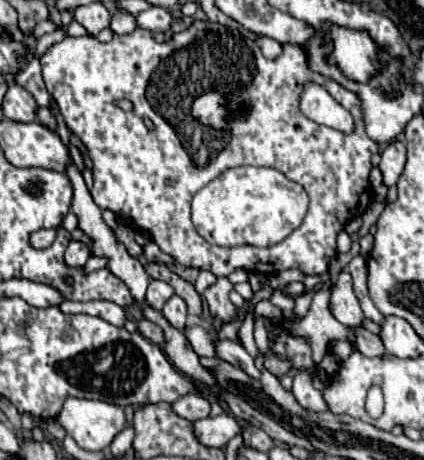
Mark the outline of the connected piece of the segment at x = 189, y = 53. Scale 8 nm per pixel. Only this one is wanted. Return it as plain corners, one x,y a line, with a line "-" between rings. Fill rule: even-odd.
194,21
194,23
190,25
190,31
188,31
188,33
190,33
190,35
184,33
184,37
180,35
180,39
184,39
184,41
180,41
180,43
176,43
176,39
174,39
174,47
172,47
172,43
156,43
156,41
152,39
152,33
150,33
150,31
144,31
144,29
136,29
132,35
114,35
114,39
112,39
110,43
100,43
96,37
90,37
90,35
84,35
84,37
70,37
70,35
66,35
60,43
54,43
54,45
40,57
42,77
44,77
44,83
46,83
48,93
50,93
52,99
56,101
56,105
58,105
58,109
60,109
60,113
62,113
66,125
68,125
68,129
70,129
72,133
76,133
76,135
84,141
84,145
88,147
88,153
90,153
90,157
92,157
92,161
94,161
94,169
92,169
92,173
94,173
92,197
94,197
96,205
98,205
100,209
110,209
110,211
114,211
116,215
120,215
120,217
124,217
124,219
132,219
132,221
130,221
132,227
144,229
144,231
152,237
152,241
158,243
158,247
160,247
164,253
172,255
180,265
184,265
184,267
206,269
206,271
214,273
216,277
228,277
234,269
256,271
256,273
264,273
264,275
272,275
272,273
278,273
278,271
284,271
284,269
300,269
300,271
304,271
306,275
318,275
318,273
328,271
328,265
330,265
332,257
336,255
336,237
338,237
338,233
344,229
344,225
346,225
350,219
362,215
362,213
368,209
368,205
370,205
370,181
368,181
370,169
372,169
370,159
372,159
374,153
378,153
378,145
376,145
376,143
366,135
366,131
364,131
360,97
358,97
356,93
352,93
352,91
346,91
346,89
344,89
342,85
338,85
334,79
310,71
310,69
308,69
308,63
306,63
306,55
302,53
302,49
300,49
298,45
284,43
284,45
282,45
282,53
280,53
280,55
276,57
276,61
274,61
274,59
266,59
266,57
260,53
260,47
256,45
256,41
244,37
238,29
222,27
222,25
210,23
210,21
-
306,81
320,83
320,85
322,85
344,109
348,109
348,111
354,115
354,123
356,123
354,133
346,135
346,133
340,133
340,131
336,131
336,129
332,129
332,127
318,125
318,123
310,121
308,117
304,117
304,115
300,113
298,103
300,103
302,85
304,85
-
120,99
132,101
134,111
124,113
124,111
116,105
116,101
120,101
-
188,119
196,119
196,125
194,125
192,131
188,131
-
238,165
274,167
274,169
282,171
288,179
300,183
300,185
306,189
308,197
310,197
308,215
306,215
306,219
302,221
302,225
300,225
290,237
286,237
284,241
280,241
280,243
276,243
276,245
272,245
272,247
264,247
264,249
250,247
250,245
242,245
242,247
222,247
220,253
214,253
214,247
212,247
208,241
204,241
204,239
196,233
196,229
194,229
194,225
192,225
192,221
190,221
190,211
188,211
188,207
190,207
190,201
192,201
192,197
194,197
194,193
196,193
198,189
202,189
204,185
208,185
212,179
216,179
216,177
218,177
220,173
224,173
226,169
238,167

